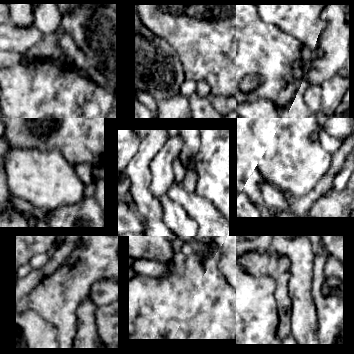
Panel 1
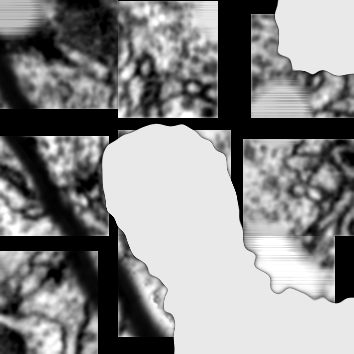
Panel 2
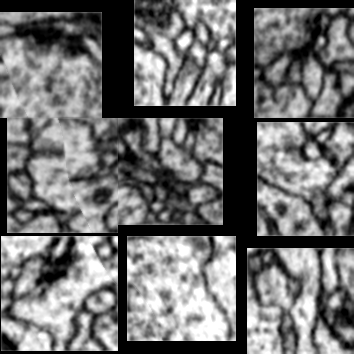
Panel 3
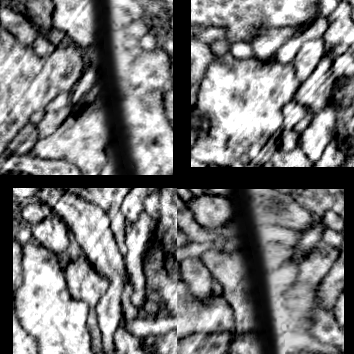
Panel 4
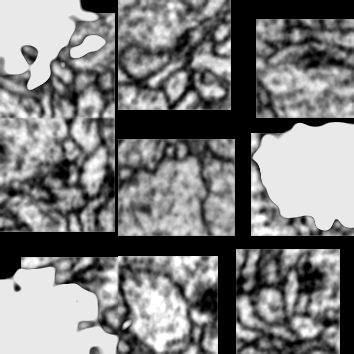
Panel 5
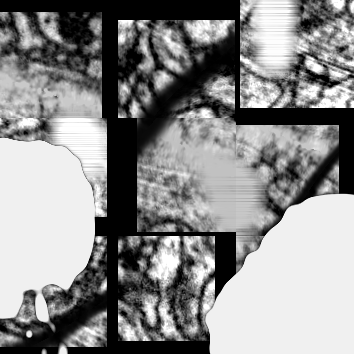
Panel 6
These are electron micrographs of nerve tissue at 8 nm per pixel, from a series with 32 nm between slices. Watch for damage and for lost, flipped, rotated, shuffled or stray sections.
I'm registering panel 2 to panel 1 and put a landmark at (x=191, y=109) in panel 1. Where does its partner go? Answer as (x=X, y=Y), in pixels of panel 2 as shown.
(x=128, y=96)

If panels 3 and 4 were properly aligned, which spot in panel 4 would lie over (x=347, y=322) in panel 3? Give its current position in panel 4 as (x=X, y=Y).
(x=151, y=316)

